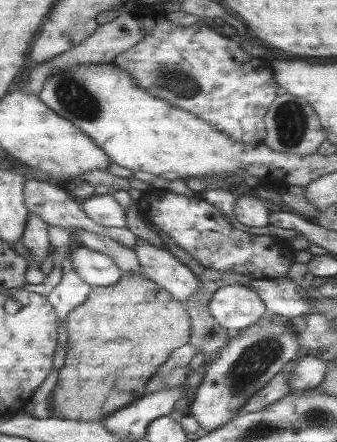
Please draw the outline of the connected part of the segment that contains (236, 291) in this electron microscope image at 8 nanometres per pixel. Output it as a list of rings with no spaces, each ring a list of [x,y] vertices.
[[[247,285],[219,287],[210,298],[208,313],[232,338],[241,329],[258,322],[264,315],[261,299]]]

